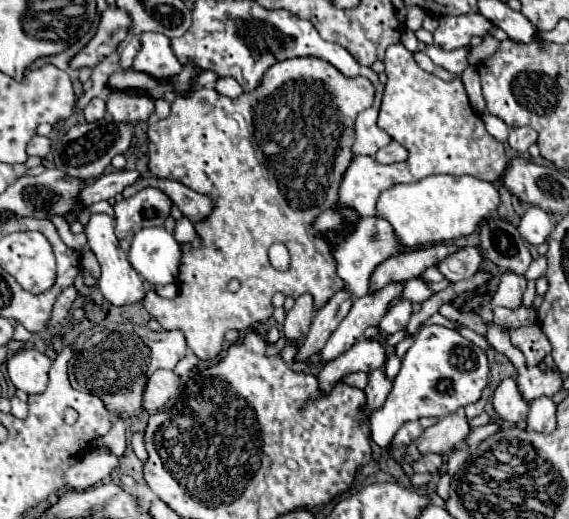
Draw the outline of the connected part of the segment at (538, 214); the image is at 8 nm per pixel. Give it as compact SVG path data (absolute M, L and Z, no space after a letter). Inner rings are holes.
M530 206L526 210L526 214L522 216L522 220L518 224L518 230L528 244L540 246L542 242L548 240L550 232L552 232L552 222L550 222L550 216L542 208Z

